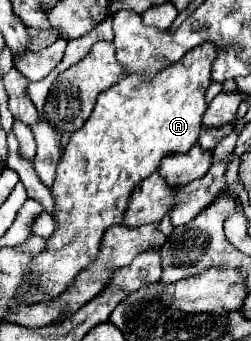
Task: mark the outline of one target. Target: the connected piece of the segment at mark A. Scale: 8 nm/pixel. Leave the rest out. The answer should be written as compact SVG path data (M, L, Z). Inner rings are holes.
M203 42L201 46L189 50L185 58L171 62L169 66L159 70L153 78L145 80L141 74L125 74L115 86L99 94L89 120L85 122L83 128L73 132L71 144L67 144L59 160L57 176L51 186L51 194L57 206L55 220L59 228L47 240L45 252L41 252L31 262L31 272L39 276L37 280L39 288L33 292L25 292L21 286L19 292L27 294L23 302L35 304L35 302L41 302L45 298L55 298L61 292L65 292L67 286L73 282L75 274L93 262L103 232L113 224L121 224L121 218L123 218L123 212L125 212L125 206L133 188L143 178L151 176L157 170L165 154L187 152L197 142L199 132L201 132L201 118L207 110L205 90L211 84L211 64L215 56L217 56L217 46Z

